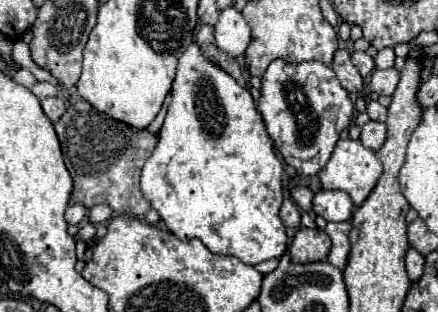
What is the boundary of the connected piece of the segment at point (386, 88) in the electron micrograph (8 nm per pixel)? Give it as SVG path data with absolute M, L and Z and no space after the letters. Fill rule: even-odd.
M388 68L388 70L374 70L370 76L370 88L376 94L386 94L392 96L396 86L398 86L400 74L396 68Z

